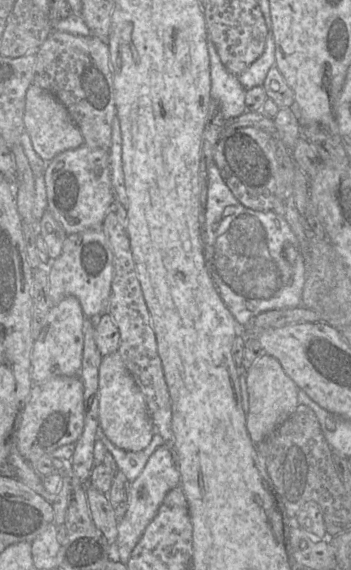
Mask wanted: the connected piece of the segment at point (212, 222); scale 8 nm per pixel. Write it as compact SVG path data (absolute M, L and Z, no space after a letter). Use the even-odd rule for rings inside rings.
M215 163L208 166L201 239L206 268L227 309L242 327L238 334L246 335L245 326L262 312L302 306L305 263L289 224L273 211L256 211L243 206L233 196ZM228 206L234 207L231 215L225 215ZM286 247L297 250L294 262L285 258Z

